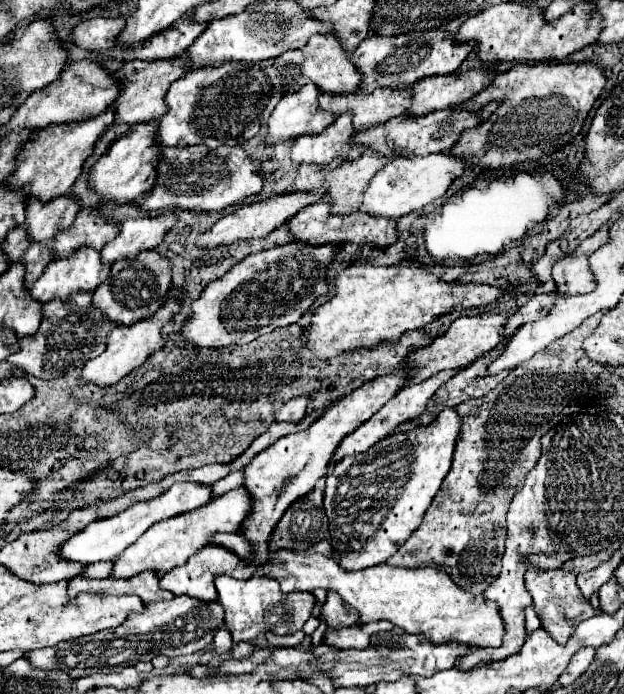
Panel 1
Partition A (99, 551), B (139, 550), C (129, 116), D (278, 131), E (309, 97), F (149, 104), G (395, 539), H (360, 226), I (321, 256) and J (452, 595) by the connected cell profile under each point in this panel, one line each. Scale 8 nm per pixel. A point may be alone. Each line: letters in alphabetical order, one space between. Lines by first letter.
A
B
C F
D E
G
H
I
J

